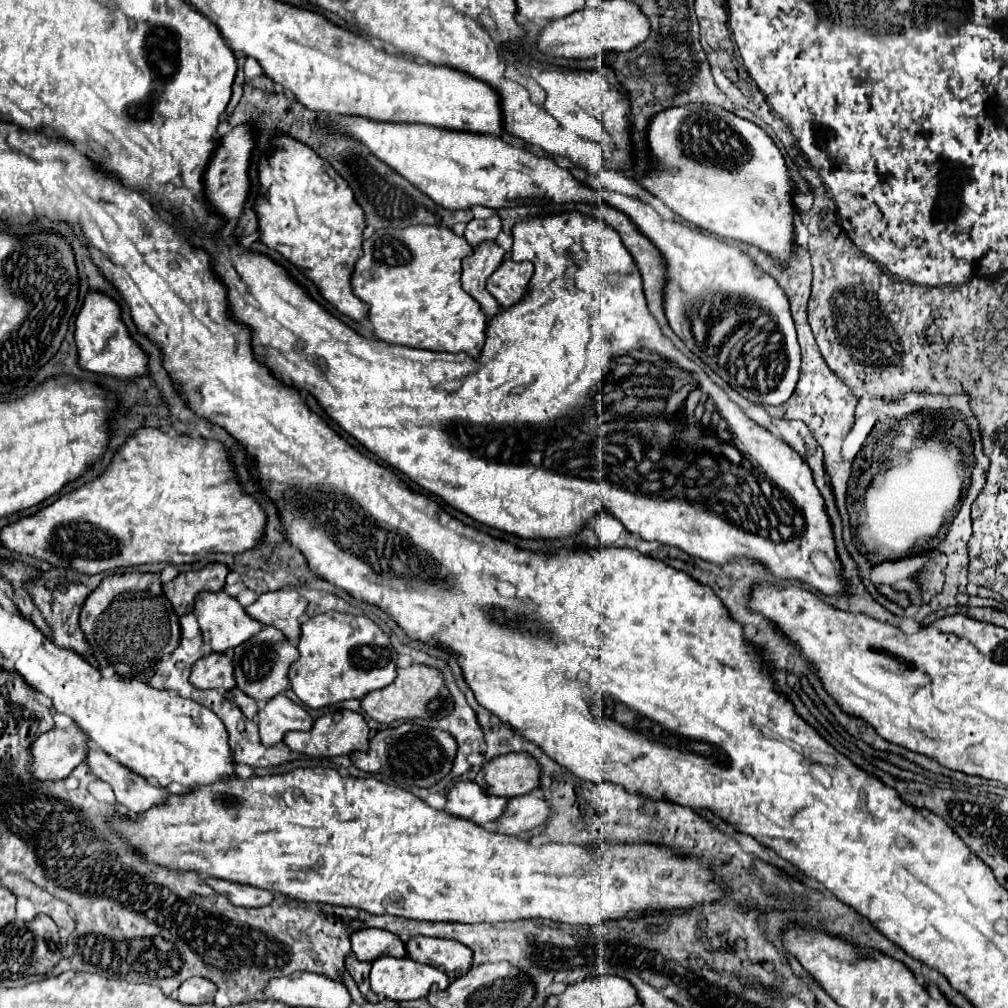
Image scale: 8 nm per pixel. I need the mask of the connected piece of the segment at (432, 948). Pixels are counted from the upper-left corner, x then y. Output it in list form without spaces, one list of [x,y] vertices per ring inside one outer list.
[[[413,936],[405,944],[407,956],[415,962],[429,964],[445,972],[451,980],[461,976],[471,966],[471,948],[449,938],[431,938],[431,936]]]

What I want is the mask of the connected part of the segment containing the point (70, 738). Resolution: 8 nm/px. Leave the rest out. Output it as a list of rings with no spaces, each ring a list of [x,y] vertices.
[[[71,724],[67,730],[51,728],[29,748],[31,776],[39,782],[65,780],[85,758],[87,736]]]

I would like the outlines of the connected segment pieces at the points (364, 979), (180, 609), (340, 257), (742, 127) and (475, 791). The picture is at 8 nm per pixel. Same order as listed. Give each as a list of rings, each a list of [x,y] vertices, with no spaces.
[[[351,954],[351,956],[347,956],[345,966],[347,966],[349,974],[353,976],[353,980],[357,982],[361,994],[363,994],[371,1004],[377,1004],[377,1002],[379,1002],[379,996],[369,988],[369,970],[371,970],[371,964],[369,964],[369,962],[361,962],[361,960],[357,960],[357,958]]]
[[[207,564],[201,570],[181,572],[175,580],[163,584],[163,592],[173,604],[177,616],[193,612],[195,596],[199,592],[217,592],[225,586],[225,576],[229,568],[225,564]]]
[[[281,136],[273,140],[275,148],[269,158],[261,158],[259,164],[259,196],[255,200],[255,212],[259,216],[259,230],[261,242],[269,248],[277,250],[283,258],[295,264],[299,270],[305,272],[309,280],[315,282],[319,292],[327,302],[331,302],[341,314],[349,316],[353,322],[361,322],[367,318],[367,304],[359,300],[351,292],[351,272],[355,270],[355,260],[363,256],[363,230],[365,230],[365,216],[359,208],[349,184],[327,164],[327,160],[319,158],[311,148],[305,144]]]
[[[687,104],[659,112],[651,120],[647,138],[651,156],[659,162],[659,172],[643,178],[643,186],[651,194],[663,200],[675,214],[679,214],[687,222],[719,238],[755,246],[783,266],[789,264],[791,250],[795,246],[793,220],[797,216],[793,202],[793,180],[779,148],[763,128],[719,106]]]
[[[459,780],[447,790],[445,810],[451,816],[471,820],[479,826],[485,826],[497,820],[503,814],[507,798],[487,796],[479,784],[471,780]]]

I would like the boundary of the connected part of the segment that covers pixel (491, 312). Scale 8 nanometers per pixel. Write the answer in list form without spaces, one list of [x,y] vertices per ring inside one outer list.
[[[481,244],[463,260],[463,290],[473,296],[485,316],[493,318],[501,312],[499,302],[485,290],[485,282],[499,268],[505,250],[499,244]]]

